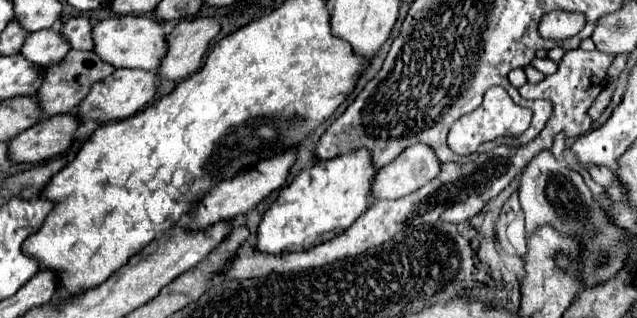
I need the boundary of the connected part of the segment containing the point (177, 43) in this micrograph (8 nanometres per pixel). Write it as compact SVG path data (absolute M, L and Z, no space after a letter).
M214 18L184 20L168 34L168 54L158 74L166 80L186 78L200 70L208 44L218 36L220 24Z

